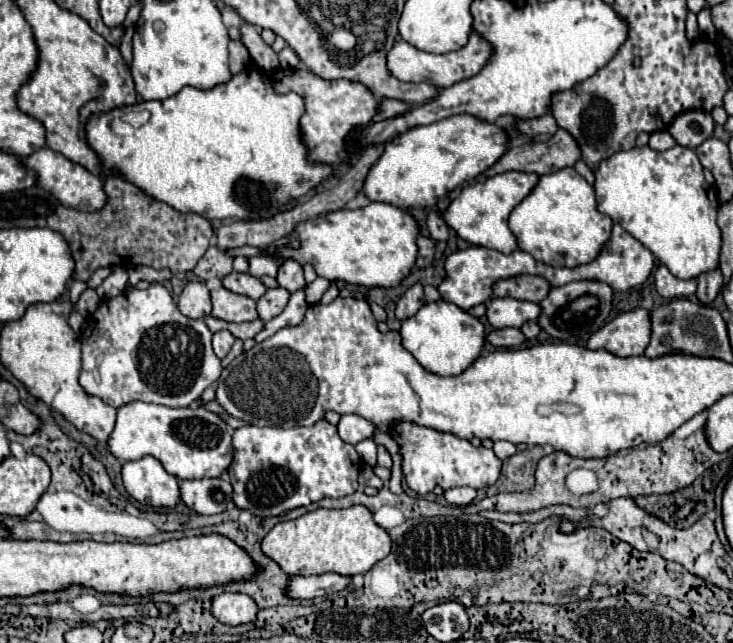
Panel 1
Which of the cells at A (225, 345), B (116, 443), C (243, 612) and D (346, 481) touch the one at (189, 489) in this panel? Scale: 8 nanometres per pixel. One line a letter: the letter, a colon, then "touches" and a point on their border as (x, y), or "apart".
A: apart
B: touches (202, 478)
C: apart
D: touches (231, 488)

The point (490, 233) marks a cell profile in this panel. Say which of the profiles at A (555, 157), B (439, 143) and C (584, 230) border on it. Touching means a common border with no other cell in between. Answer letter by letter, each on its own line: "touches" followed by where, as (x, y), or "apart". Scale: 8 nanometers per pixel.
A: touches (511, 170)
B: touches (470, 181)
C: touches (512, 210)

